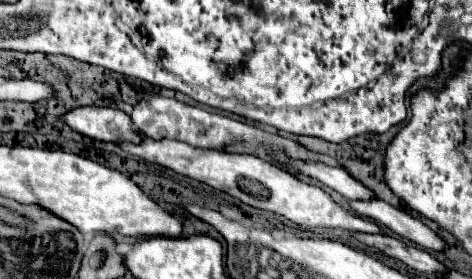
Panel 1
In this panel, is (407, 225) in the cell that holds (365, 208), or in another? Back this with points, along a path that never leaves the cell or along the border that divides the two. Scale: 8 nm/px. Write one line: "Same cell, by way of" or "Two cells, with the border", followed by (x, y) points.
Same cell, by way of (387, 215)

